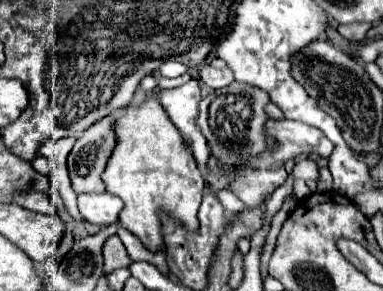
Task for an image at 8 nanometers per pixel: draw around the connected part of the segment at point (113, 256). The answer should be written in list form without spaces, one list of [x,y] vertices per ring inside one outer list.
[[[112,235],[108,239],[108,243],[104,245],[102,253],[104,253],[104,273],[106,275],[112,273],[114,269],[128,267],[132,263],[132,259],[128,257],[128,253],[126,253],[126,249],[124,249],[124,245],[122,245],[118,235]]]

